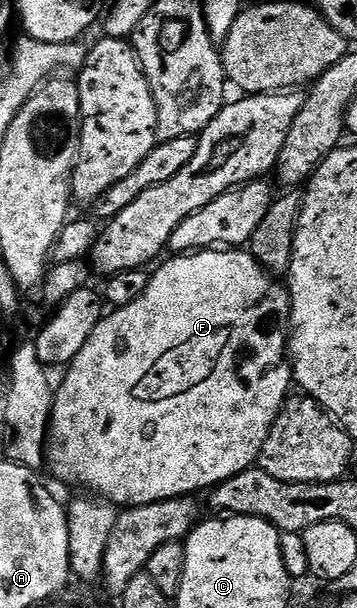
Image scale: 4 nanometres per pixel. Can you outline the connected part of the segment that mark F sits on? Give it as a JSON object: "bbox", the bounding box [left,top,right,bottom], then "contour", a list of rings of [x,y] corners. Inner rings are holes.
{"bbox":[46,249,294,509],"contour":[[[209,249],[176,253],[168,258],[159,264],[161,267],[156,272],[151,272],[140,297],[125,307],[109,310],[94,333],[90,333],[90,341],[82,345],[82,353],[78,353],[78,357],[68,364],[63,372],[64,380],[55,388],[51,423],[48,426],[46,463],[49,468],[52,466],[55,478],[73,488],[87,489],[124,509],[167,499],[192,497],[197,494],[195,491],[215,489],[219,483],[225,483],[230,477],[249,470],[259,460],[266,437],[284,407],[284,400],[289,398],[294,387],[288,349],[292,297],[288,294],[287,286],[269,275],[268,270],[248,249]]]}

